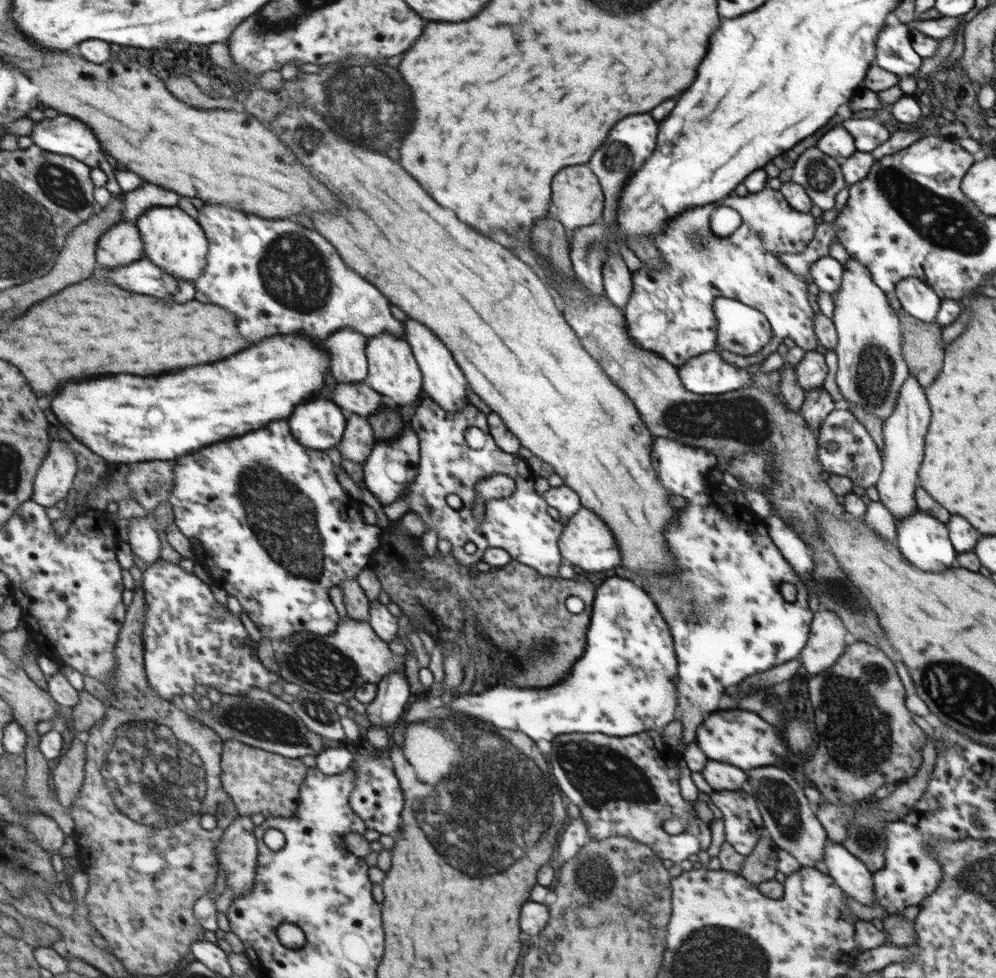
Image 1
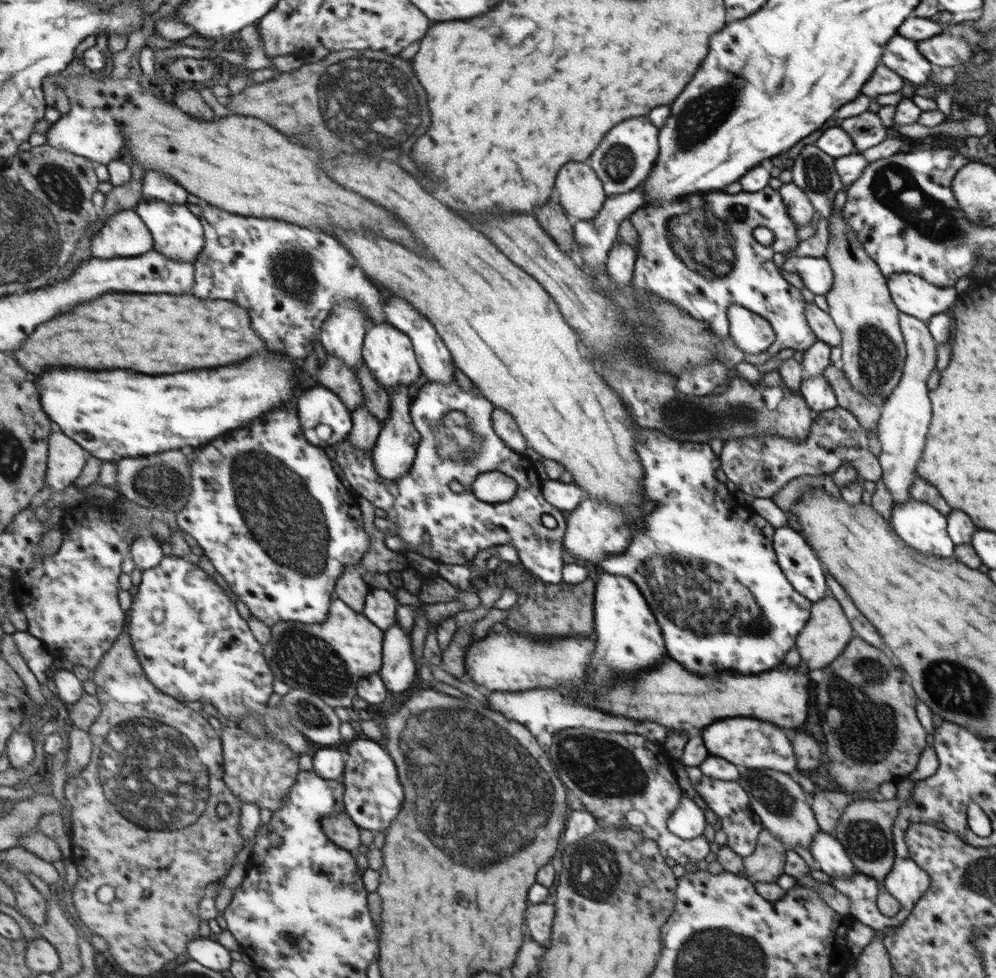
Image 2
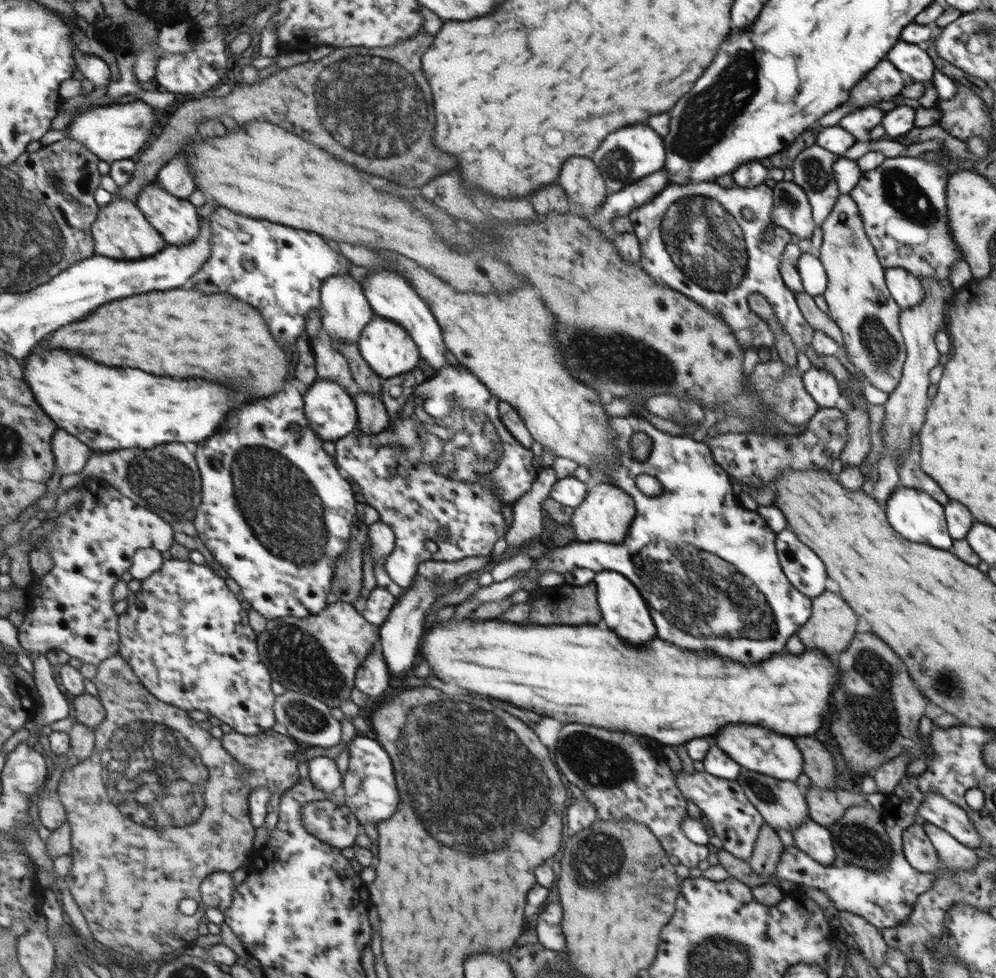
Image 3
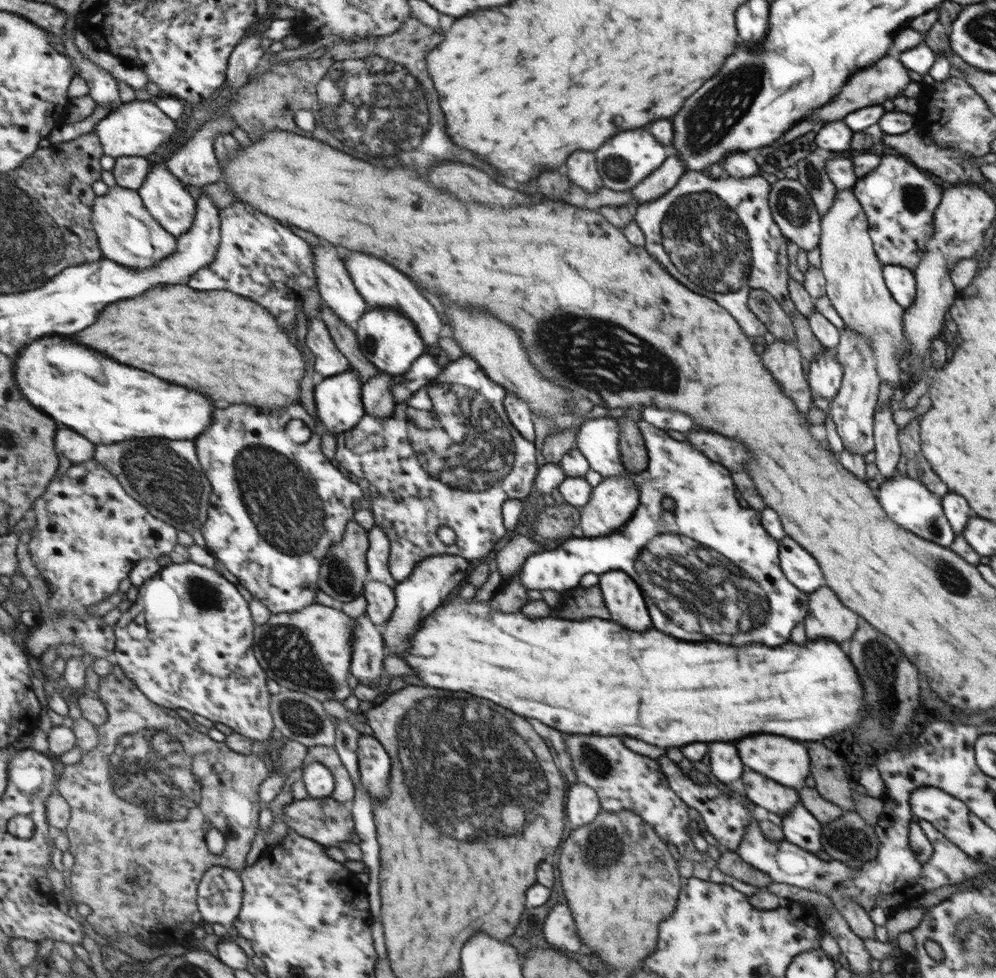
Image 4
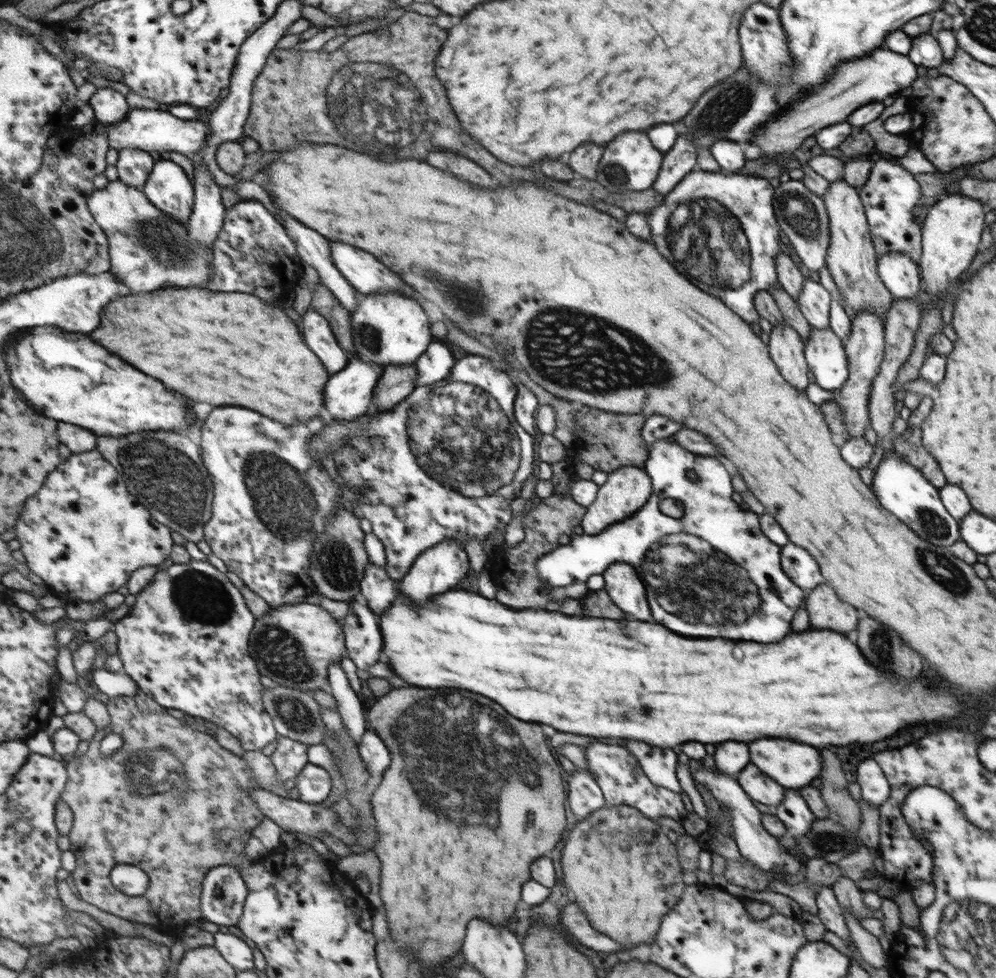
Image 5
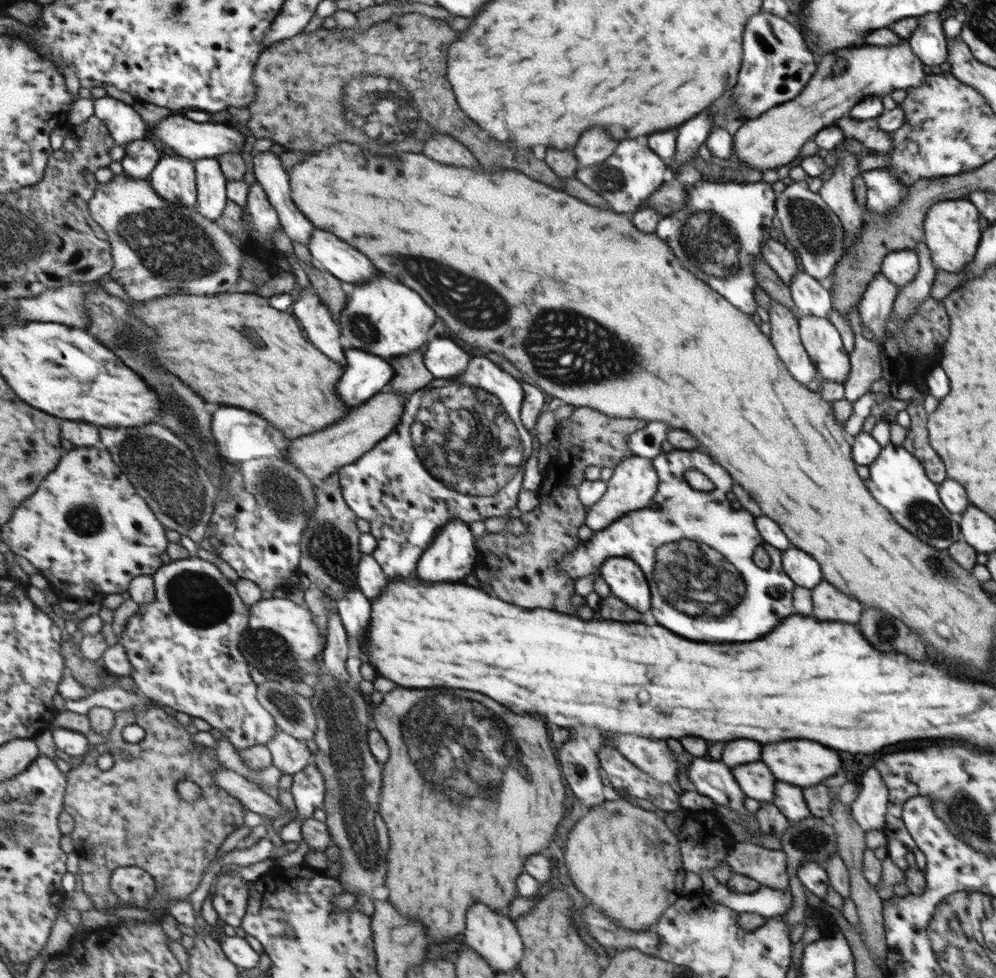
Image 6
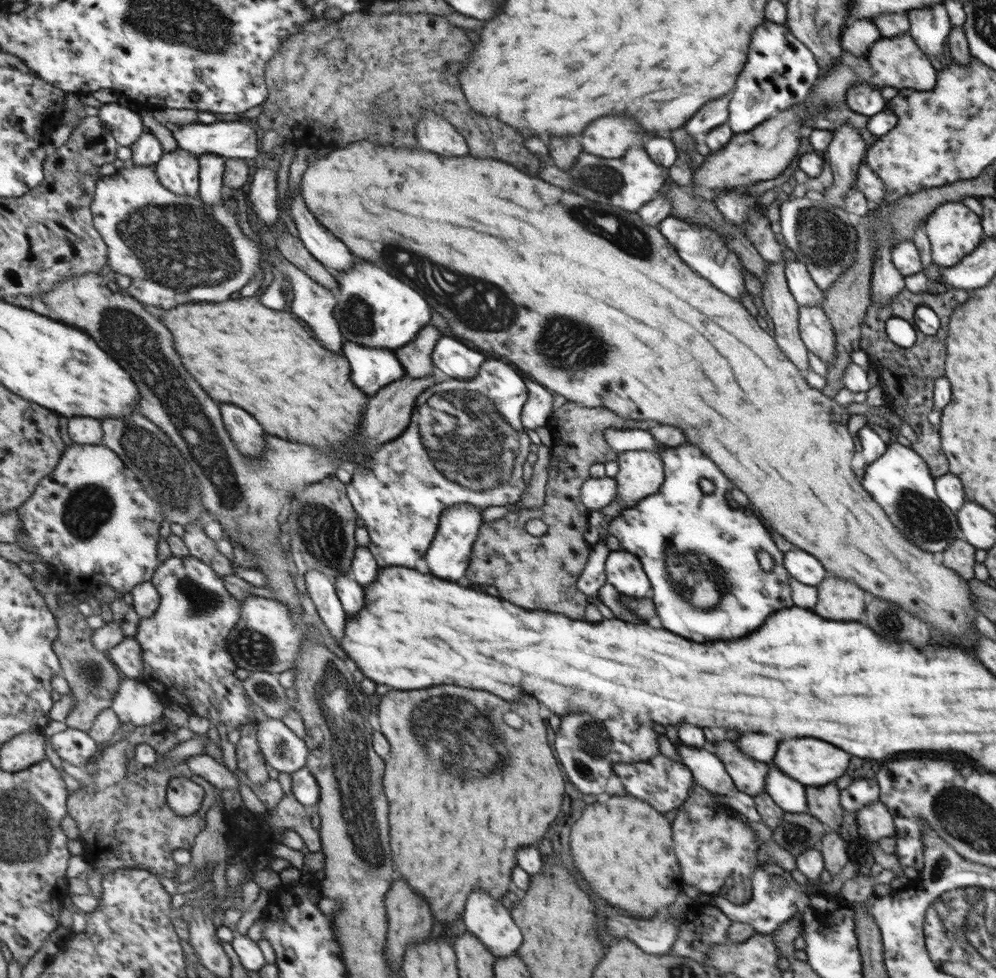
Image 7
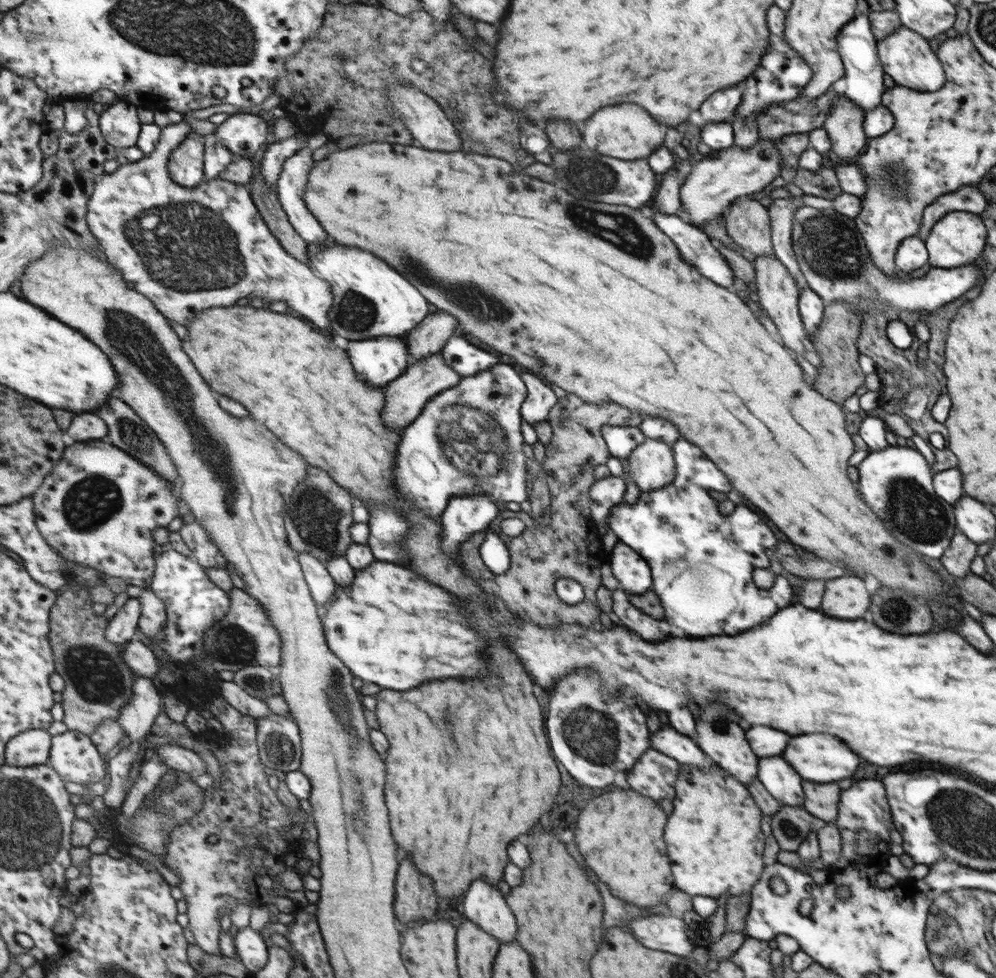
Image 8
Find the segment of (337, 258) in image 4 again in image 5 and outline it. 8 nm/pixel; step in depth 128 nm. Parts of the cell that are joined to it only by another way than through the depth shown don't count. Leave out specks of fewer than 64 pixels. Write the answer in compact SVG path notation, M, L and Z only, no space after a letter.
M278 208L278 214L286 220L284 224L287 231L294 237L296 244L299 245L299 251L304 256L304 262L314 267L322 282L326 283L340 298L342 304L352 312L359 304L357 299L357 290L348 282L342 271L336 267L331 251L330 240L326 240L324 234L308 228L300 220L292 218L284 208Z

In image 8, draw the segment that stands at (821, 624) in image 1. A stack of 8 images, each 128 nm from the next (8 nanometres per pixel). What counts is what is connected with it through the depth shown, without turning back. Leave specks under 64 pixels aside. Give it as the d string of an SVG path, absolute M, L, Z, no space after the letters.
M841 576L825 581L821 612L839 619L856 620L871 608L870 594L864 580L856 576Z

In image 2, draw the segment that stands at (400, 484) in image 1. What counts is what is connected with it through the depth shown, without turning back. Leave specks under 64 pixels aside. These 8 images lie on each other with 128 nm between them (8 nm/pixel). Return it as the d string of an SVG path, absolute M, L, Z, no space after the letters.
M392 393L392 400L392 414L383 422L379 443L372 452L376 472L396 482L410 470L421 436L409 415L411 400L408 394Z

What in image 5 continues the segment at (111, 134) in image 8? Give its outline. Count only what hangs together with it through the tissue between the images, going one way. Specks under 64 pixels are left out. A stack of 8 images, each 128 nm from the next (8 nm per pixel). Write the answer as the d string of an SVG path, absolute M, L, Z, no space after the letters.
M110 87L98 88L91 97L90 104L96 112L96 119L108 126L118 124L129 117L133 111L127 95Z

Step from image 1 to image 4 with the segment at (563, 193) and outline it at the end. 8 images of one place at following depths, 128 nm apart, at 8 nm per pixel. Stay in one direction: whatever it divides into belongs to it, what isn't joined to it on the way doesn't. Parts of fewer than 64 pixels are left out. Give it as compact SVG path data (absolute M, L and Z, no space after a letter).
M576 152L564 170L572 184L583 188L584 192L598 192L603 186L603 178L599 173L598 158L592 152Z

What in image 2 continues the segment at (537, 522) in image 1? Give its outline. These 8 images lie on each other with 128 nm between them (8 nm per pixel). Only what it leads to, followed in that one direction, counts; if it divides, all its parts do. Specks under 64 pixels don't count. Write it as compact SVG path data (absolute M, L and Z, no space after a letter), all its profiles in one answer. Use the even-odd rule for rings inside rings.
M456 379L449 383L428 381L420 387L416 398L411 402L409 415L411 416L414 428L420 433L420 440L417 444L415 459L410 470L397 478L396 482L385 479L376 472L374 452L356 448L350 439L344 444L337 445L336 463L342 474L346 476L351 490L356 490L359 496L369 500L375 508L385 510L387 520L395 526L397 534L407 548L400 550L405 555L409 551L416 551L429 559L435 559L440 564L466 565L479 554L480 551L487 551L490 546L512 544L517 548L521 564L530 572L540 577L548 584L560 584L562 582L562 538L564 538L566 520L560 514L560 509L552 506L542 498L540 482L536 482L536 470L525 454L518 454L511 449L495 431L494 417L492 412L495 406L478 390L473 387L470 391L464 391L458 385ZM490 471L503 472L506 476L513 478L518 485L514 496L508 502L490 504L478 500L473 493L472 487L476 477ZM458 480L464 487L462 492L454 492L450 489L450 482ZM550 514L557 520L557 527L547 528L542 525L542 516ZM488 522L494 524L494 529L488 527ZM422 534L431 536L430 543L424 542Z

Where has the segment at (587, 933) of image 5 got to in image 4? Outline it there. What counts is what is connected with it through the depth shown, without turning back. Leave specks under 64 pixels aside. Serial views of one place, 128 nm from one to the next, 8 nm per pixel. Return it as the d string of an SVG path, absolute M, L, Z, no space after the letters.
M558 903L553 906L546 915L544 924L544 936L550 944L554 944L560 950L576 952L582 948L582 942L576 934L576 924L572 910L566 904Z

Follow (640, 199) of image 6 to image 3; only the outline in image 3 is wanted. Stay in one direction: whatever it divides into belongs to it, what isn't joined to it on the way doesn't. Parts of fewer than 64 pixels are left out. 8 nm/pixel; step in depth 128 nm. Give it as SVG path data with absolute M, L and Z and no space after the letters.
M636 124L636 126L620 128L618 132L612 132L612 136L604 140L604 148L600 148L600 152L592 156L592 160L596 160L595 165L602 171L608 192L616 193L640 179L661 171L666 161L666 150L662 137L658 136L650 126Z

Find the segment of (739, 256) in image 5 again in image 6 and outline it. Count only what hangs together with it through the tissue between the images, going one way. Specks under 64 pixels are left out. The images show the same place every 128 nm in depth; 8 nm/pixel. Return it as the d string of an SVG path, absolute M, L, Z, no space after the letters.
M698 181L688 185L686 190L688 199L682 207L686 211L662 216L656 234L667 241L689 269L696 270L700 280L711 285L737 309L754 315L758 307L755 291L759 282L754 273L754 262L758 257L763 258L762 248L770 239L770 228L774 224L772 218L777 197L771 183Z

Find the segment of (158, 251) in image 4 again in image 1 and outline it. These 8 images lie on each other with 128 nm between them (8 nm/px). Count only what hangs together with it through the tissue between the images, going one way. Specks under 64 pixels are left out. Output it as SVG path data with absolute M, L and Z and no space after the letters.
M120 221L111 228L98 245L99 265L110 270L143 260L146 256L143 232L138 222Z

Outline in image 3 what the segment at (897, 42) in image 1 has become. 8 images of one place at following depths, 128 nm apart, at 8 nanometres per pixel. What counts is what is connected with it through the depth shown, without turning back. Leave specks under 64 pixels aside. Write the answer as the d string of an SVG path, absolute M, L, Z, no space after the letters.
M900 42L896 48L892 48L892 56L888 56L900 72L908 74L914 82L926 82L933 79L936 72L932 58L926 53L925 47L921 44L908 44Z

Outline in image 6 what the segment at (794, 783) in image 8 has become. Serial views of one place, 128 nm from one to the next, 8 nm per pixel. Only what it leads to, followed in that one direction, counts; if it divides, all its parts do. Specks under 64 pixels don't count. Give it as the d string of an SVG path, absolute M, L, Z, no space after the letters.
M780 781L777 784L775 798L771 802L779 807L780 812L783 812L789 821L798 823L799 820L807 819L812 815L803 795L803 788L799 785Z

